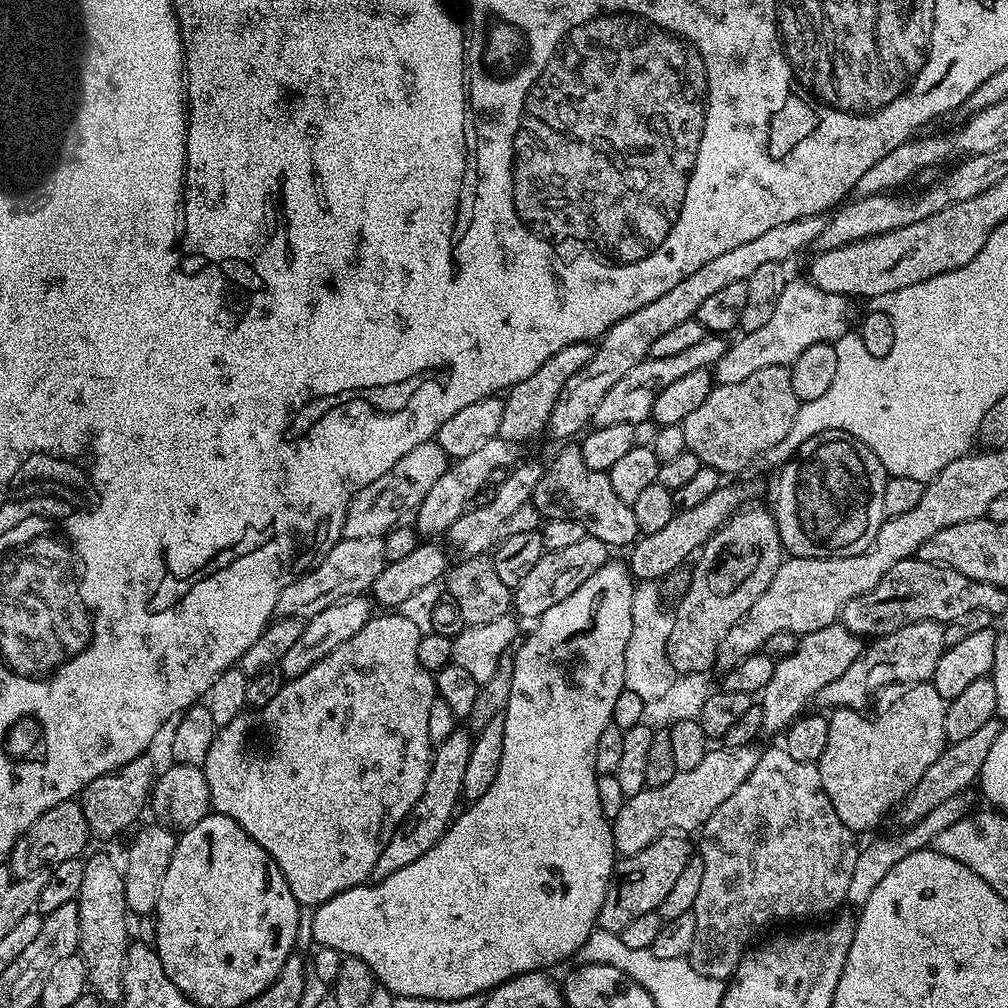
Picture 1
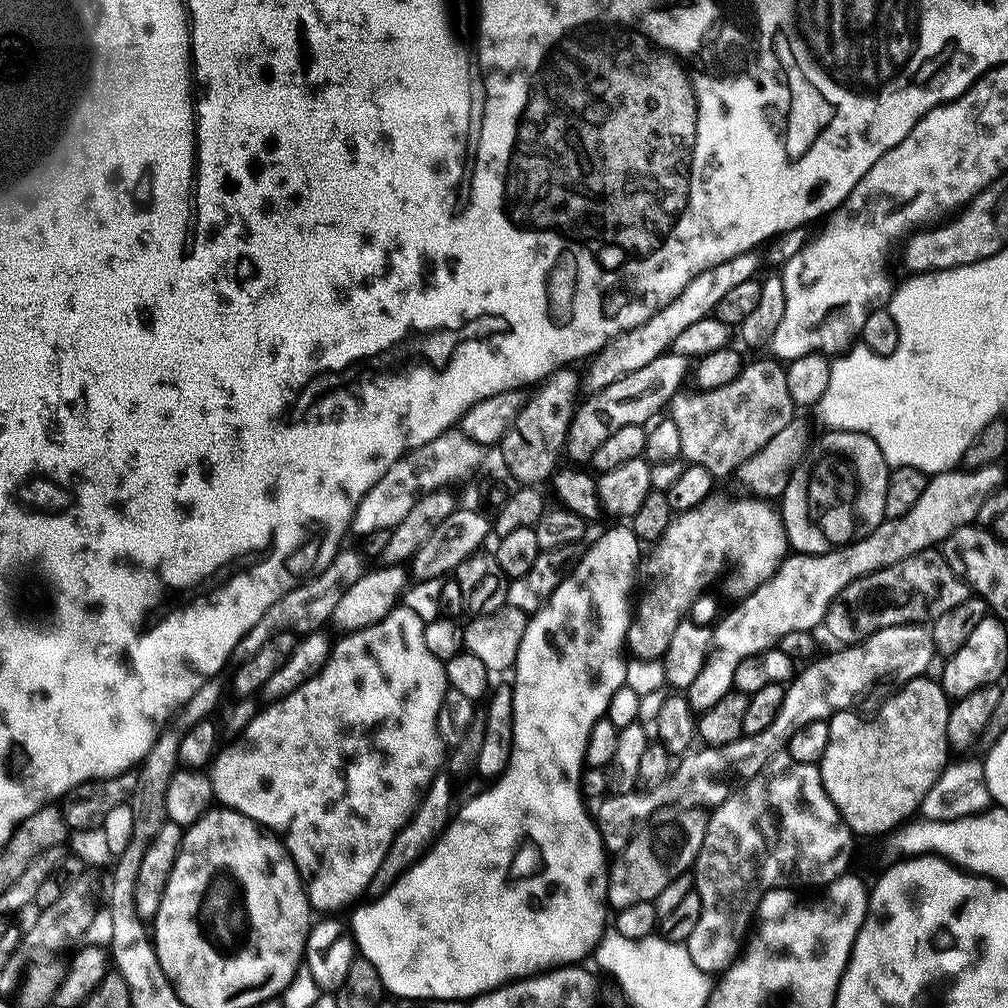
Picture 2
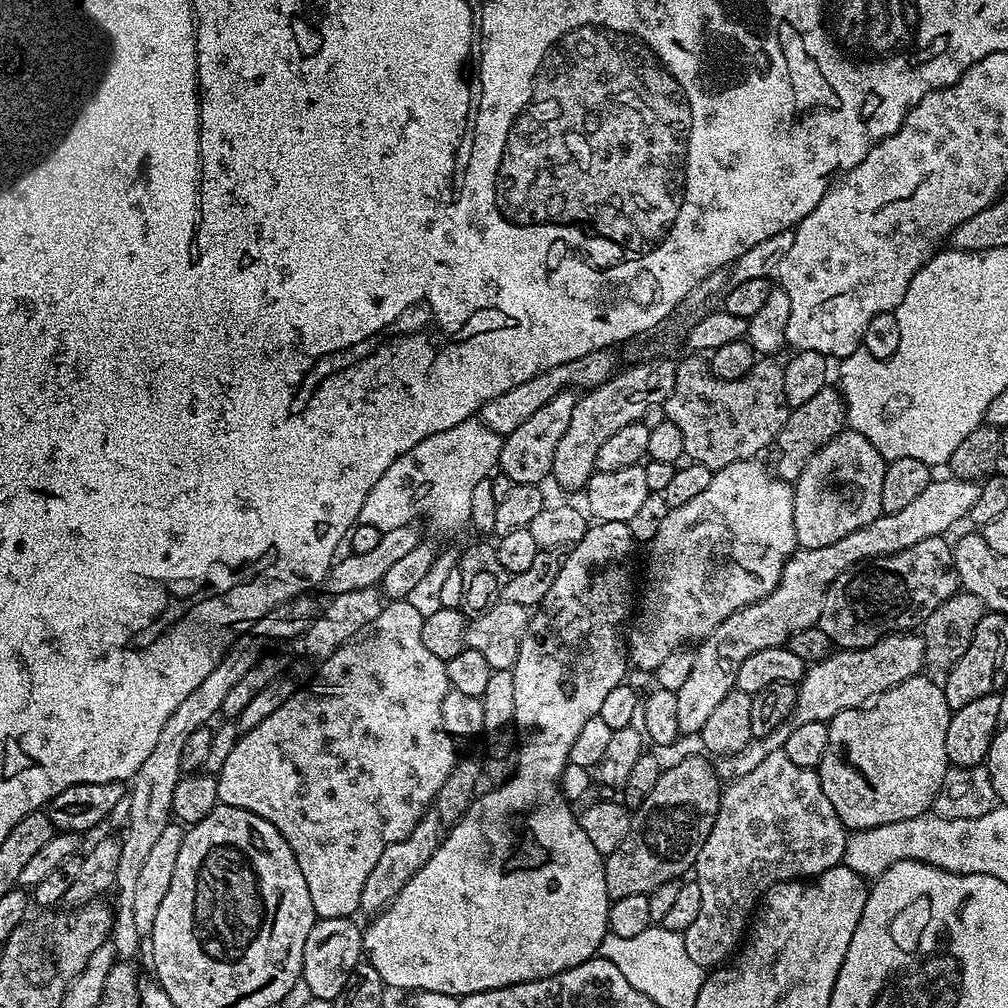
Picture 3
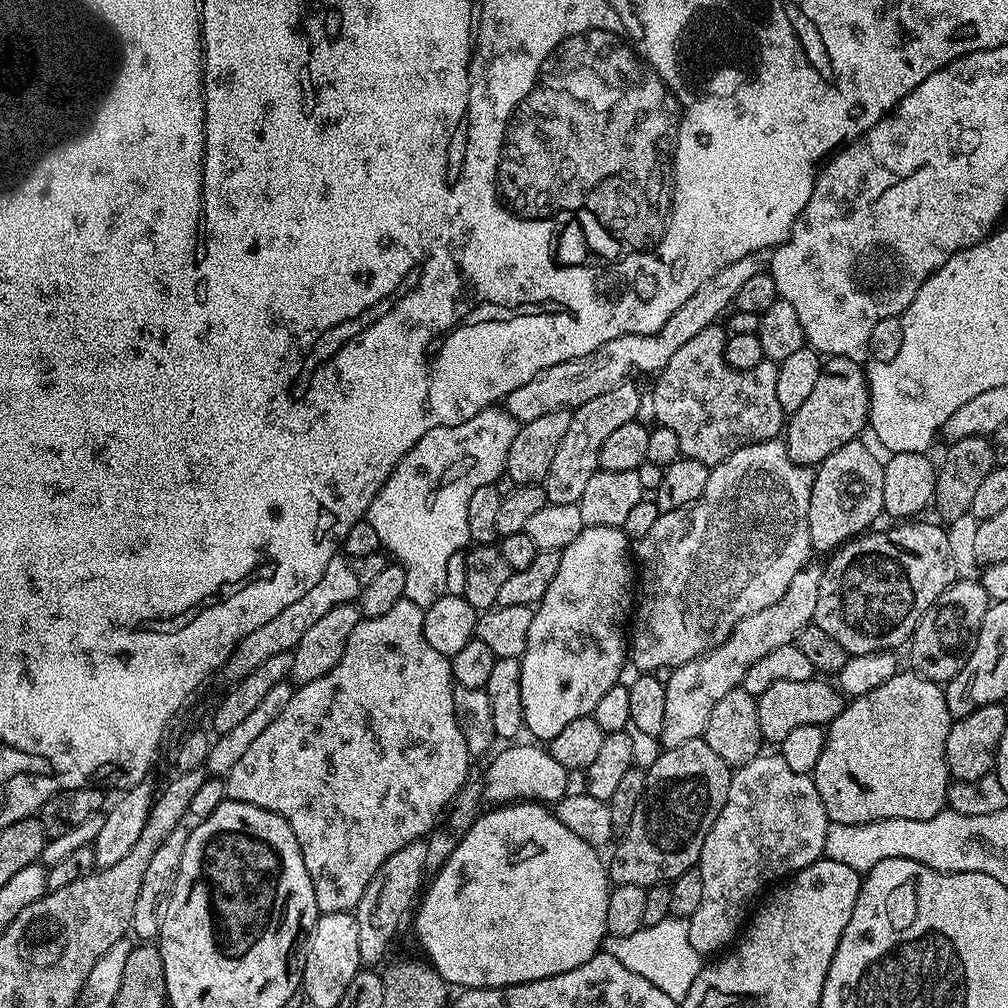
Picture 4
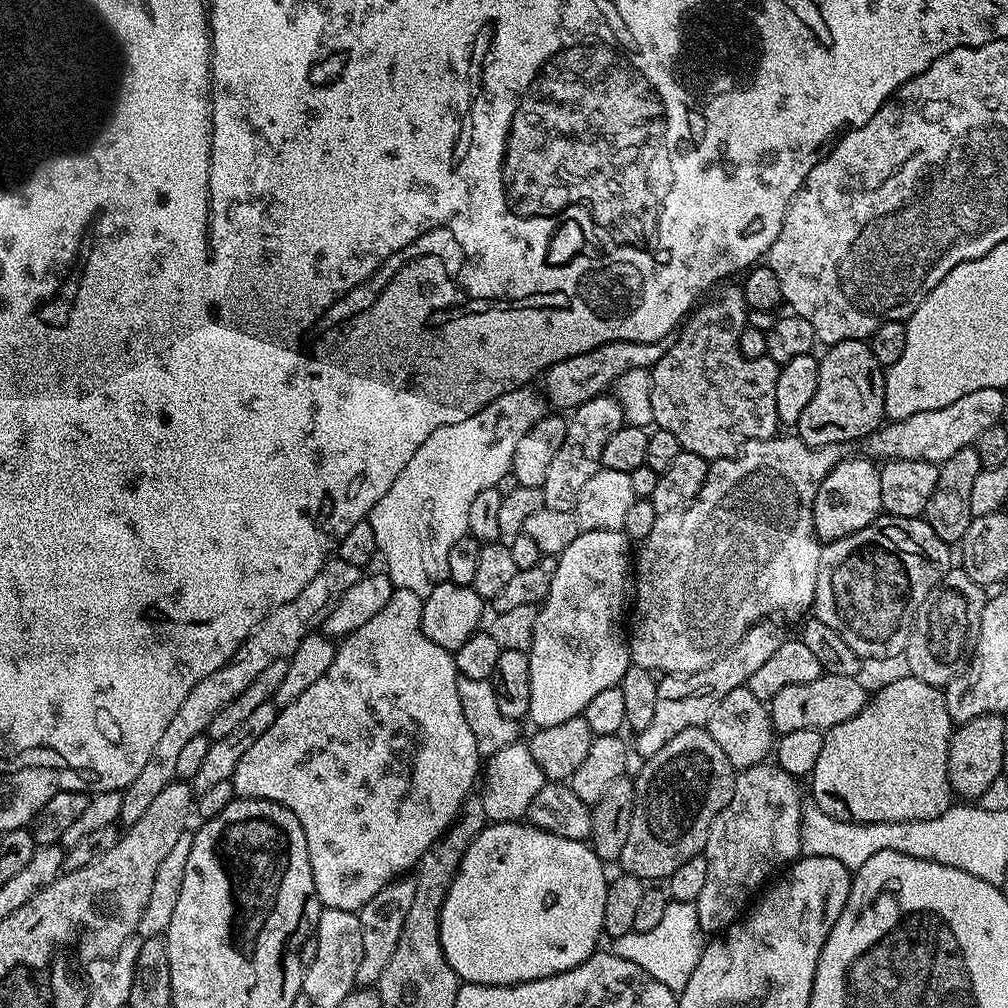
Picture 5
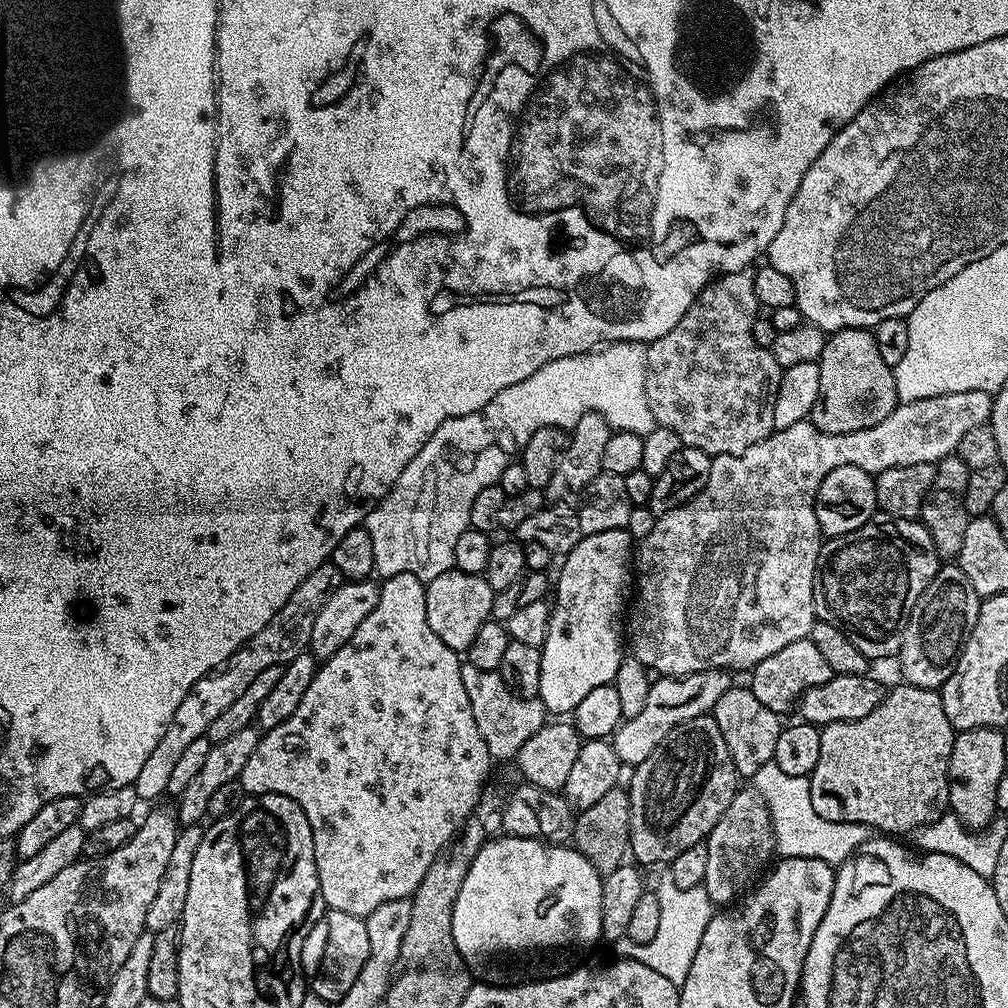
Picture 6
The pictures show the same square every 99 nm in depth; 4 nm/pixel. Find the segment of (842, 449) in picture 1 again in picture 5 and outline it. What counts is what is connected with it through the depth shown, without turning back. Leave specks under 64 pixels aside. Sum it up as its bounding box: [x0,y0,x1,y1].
[812,455,882,542]

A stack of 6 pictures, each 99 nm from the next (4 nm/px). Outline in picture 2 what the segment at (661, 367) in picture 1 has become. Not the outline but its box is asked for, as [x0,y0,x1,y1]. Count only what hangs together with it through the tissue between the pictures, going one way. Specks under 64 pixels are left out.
[566,350,690,466]

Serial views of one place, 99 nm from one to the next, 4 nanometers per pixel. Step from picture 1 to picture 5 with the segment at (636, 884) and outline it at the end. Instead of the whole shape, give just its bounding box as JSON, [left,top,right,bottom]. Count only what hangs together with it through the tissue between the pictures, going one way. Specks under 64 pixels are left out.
[618,727,738,882]

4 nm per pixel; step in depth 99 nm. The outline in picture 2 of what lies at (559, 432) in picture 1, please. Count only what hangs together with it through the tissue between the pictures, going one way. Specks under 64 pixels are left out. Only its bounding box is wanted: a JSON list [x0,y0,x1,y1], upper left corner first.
[582,251,760,394]

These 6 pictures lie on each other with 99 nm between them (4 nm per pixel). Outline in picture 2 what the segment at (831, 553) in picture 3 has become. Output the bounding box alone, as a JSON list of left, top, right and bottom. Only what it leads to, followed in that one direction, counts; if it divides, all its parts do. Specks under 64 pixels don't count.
[686,463,1005,714]

